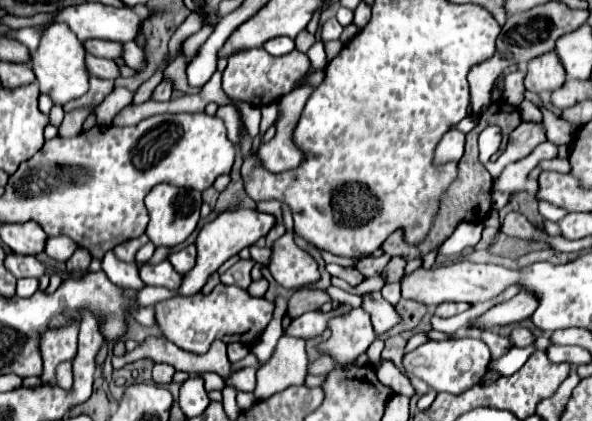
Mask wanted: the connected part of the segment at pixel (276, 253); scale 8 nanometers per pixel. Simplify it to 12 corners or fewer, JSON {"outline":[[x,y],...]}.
{"outline":[[293,225],[271,245],[269,273],[285,289],[319,281]]}

